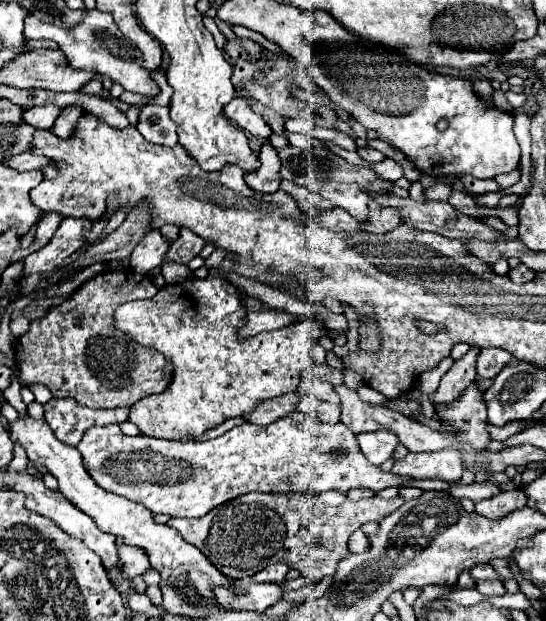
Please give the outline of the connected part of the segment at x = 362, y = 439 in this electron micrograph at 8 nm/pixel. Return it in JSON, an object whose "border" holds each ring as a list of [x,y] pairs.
{"border":[[[390,430],[358,434],[358,444],[360,444],[360,450],[364,452],[364,456],[368,458],[368,462],[374,466],[380,466],[386,460],[390,460],[394,454],[394,448],[398,446],[396,434],[392,434]]]}

